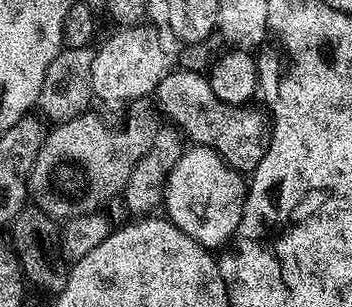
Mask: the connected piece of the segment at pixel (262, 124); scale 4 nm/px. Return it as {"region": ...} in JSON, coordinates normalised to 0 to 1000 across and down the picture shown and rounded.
{"region":[[[472,231],[446,283],[440,339],[455,375],[469,375],[469,391],[500,407],[537,456],[548,453],[540,459],[551,472],[605,482],[688,567],[716,564],[747,528],[747,502],[759,502],[767,381],[739,349],[676,345],[611,319],[591,257],[568,235]]]}

